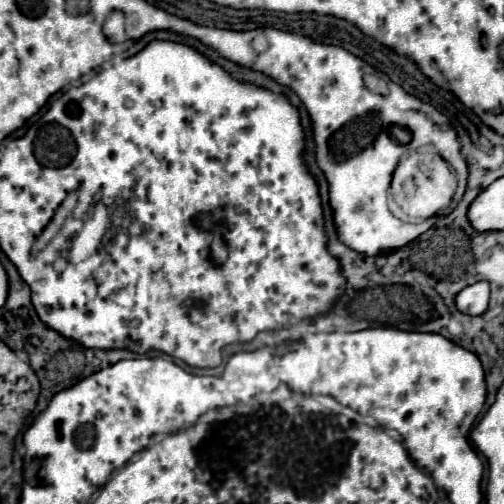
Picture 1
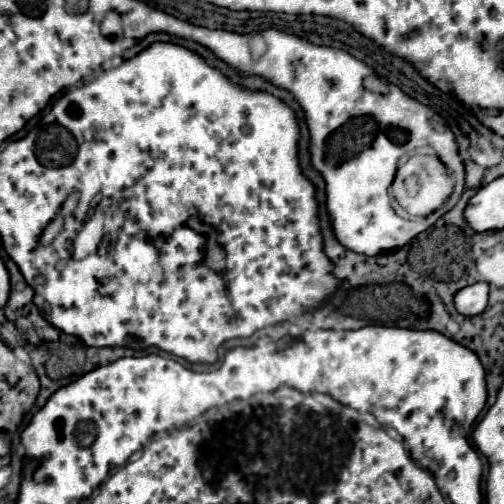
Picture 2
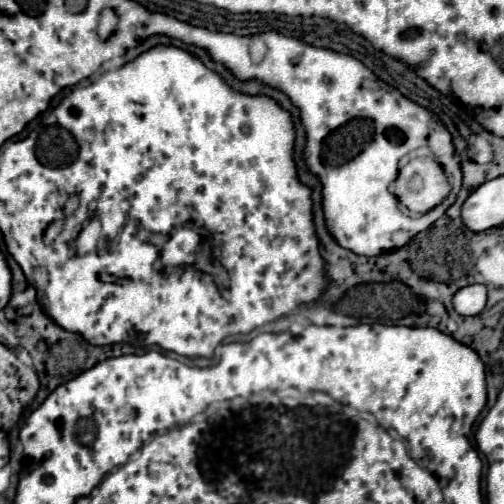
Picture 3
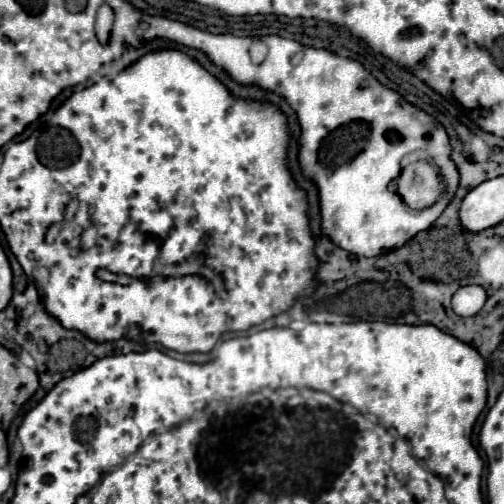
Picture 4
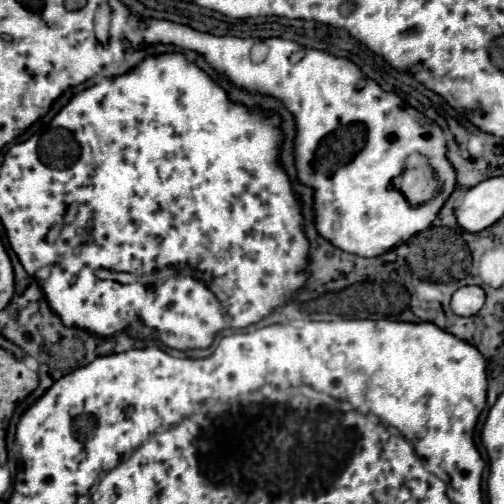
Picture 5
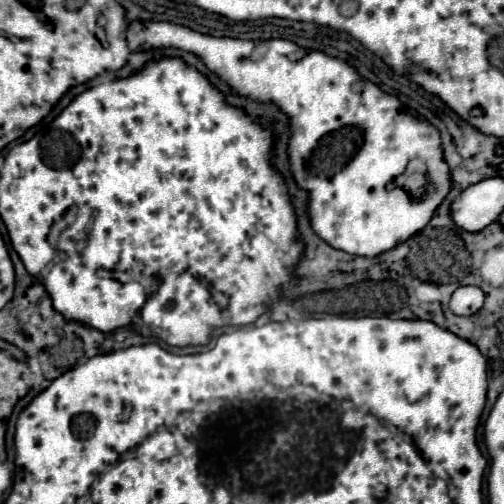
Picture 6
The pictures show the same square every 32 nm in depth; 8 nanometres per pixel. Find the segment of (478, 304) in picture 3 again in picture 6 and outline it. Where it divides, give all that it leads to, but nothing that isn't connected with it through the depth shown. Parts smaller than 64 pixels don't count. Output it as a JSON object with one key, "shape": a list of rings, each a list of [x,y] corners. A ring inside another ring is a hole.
{"shape":[[[460,286],[450,300],[450,310],[458,316],[472,316],[484,304],[484,292],[478,286]]]}

